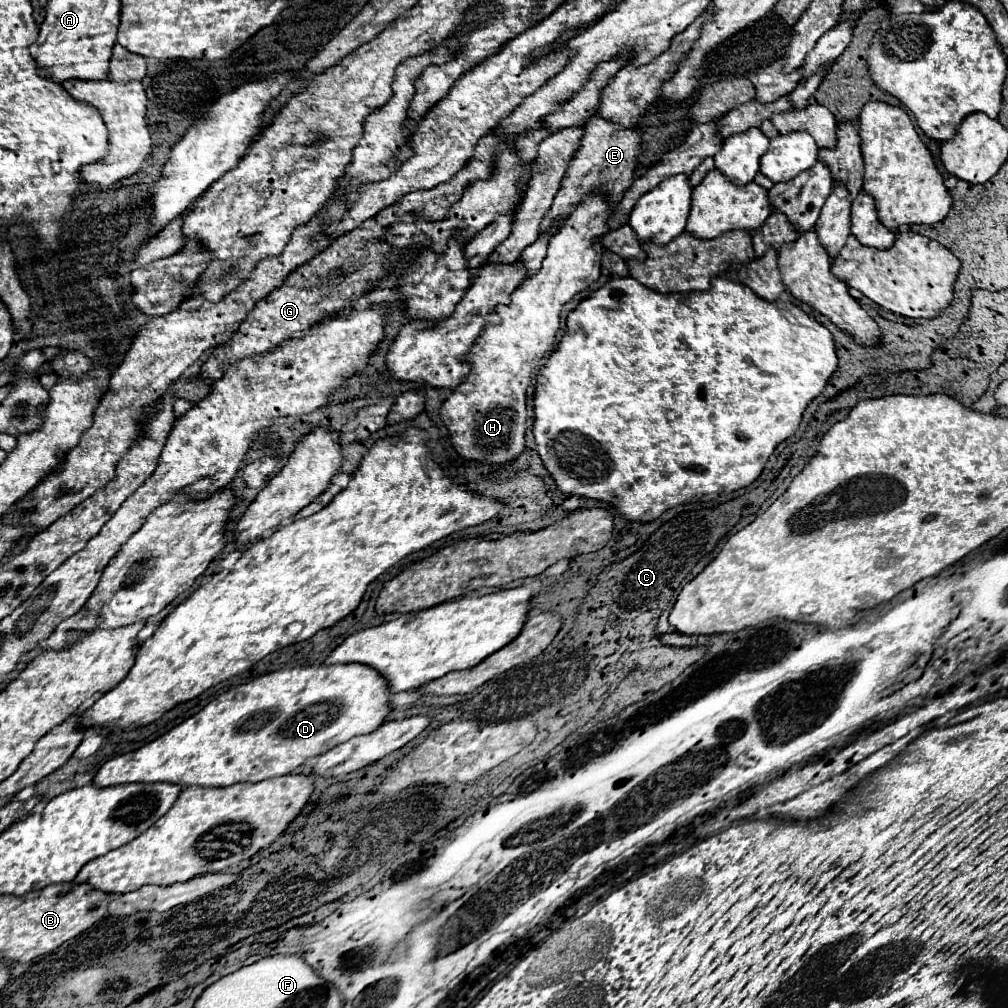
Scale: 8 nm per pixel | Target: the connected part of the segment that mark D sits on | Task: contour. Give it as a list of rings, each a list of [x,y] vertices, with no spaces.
[[[368,665],[284,667],[232,687],[156,741],[106,761],[94,777],[94,785],[170,781],[182,787],[228,787],[240,781],[258,783],[288,775],[306,759],[384,725],[392,713],[390,695],[388,681]]]

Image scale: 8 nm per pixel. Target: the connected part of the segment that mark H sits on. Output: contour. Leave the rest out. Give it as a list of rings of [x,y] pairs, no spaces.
[[[594,193],[586,197],[580,207],[564,221],[564,225],[556,231],[556,235],[548,243],[548,255],[542,263],[540,273],[536,277],[524,279],[524,283],[510,295],[510,305],[498,307],[498,315],[502,317],[500,325],[484,327],[480,339],[476,339],[474,347],[466,353],[464,361],[470,363],[470,373],[464,381],[452,391],[452,395],[442,403],[440,417],[448,427],[452,437],[452,447],[456,453],[468,461],[490,463],[492,467],[500,469],[506,463],[514,461],[524,451],[524,433],[526,433],[526,389],[530,385],[532,373],[540,367],[542,357],[552,349],[556,341],[556,333],[560,329],[560,311],[562,305],[572,301],[574,295],[586,291],[592,283],[600,279],[600,259],[602,247],[598,237],[608,233],[606,221],[610,219],[612,209],[602,193]]]

